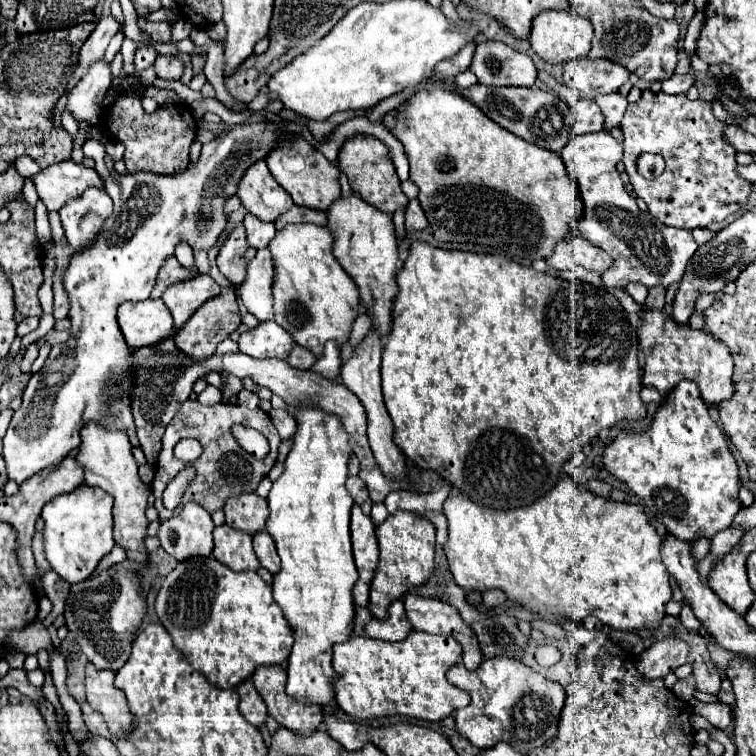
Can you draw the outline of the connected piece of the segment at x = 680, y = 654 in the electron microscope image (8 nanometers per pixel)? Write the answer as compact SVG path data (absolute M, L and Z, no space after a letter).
M665 637L655 641L639 655L637 667L641 673L645 673L645 679L659 679L685 665L687 657L689 649L685 641L679 641L677 637Z

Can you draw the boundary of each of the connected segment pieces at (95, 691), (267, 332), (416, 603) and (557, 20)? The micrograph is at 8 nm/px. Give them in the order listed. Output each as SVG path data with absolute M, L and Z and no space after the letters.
M95 665L85 667L85 687L89 705L99 711L109 727L109 733L117 739L125 739L135 729L135 715L129 711L125 695L113 685L113 671L99 671Z
M263 321L253 329L247 329L239 335L239 351L251 357L275 357L287 359L295 341L291 333L279 327L275 321Z
M407 593L403 597L405 613L413 629L427 633L451 633L463 647L463 665L475 669L483 661L477 637L473 629L461 619L459 611L439 599L421 597L417 593Z
M549 9L535 17L535 21L531 25L531 33L529 33L529 43L531 43L533 51L547 63L565 63L571 59L585 57L591 49L591 37L593 37L591 21L587 21L585 17L579 17L571 11Z

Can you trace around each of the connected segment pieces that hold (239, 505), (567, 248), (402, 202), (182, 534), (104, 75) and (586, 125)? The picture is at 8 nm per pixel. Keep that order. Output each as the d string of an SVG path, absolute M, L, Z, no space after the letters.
M243 493L239 497L229 497L225 501L225 517L227 525L235 529L243 529L247 533L257 533L265 529L265 521L269 517L267 501L257 493Z
M567 235L563 241L559 241L553 249L553 255L545 259L549 267L557 271L565 271L581 265L585 269L603 273L605 269L611 267L611 257L603 253L597 245L591 245L585 237L579 235Z
M355 133L355 135L347 137L345 143L341 145L337 165L339 165L341 171L347 173L351 189L355 193L359 193L373 207L377 207L377 209L381 209L385 213L393 213L399 207L407 207L409 199L403 195L403 191L399 187L401 183L399 183L399 177L395 173L389 149L377 137L361 135L361 133Z
M189 501L181 507L179 515L161 521L157 537L169 555L173 555L177 561L183 561L197 555L211 555L213 529L215 525L211 521L211 513L207 513L203 505Z
M99 59L89 65L85 77L67 93L67 109L75 115L77 121L87 121L97 125L101 117L101 99L111 87L111 67L105 59Z
M581 99L575 107L575 125L573 125L573 135L583 135L583 133L593 133L601 131L605 117L599 109L599 105L591 99Z

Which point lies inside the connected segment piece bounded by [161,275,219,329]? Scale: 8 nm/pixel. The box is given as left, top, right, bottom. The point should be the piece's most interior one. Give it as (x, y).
(182, 298)

